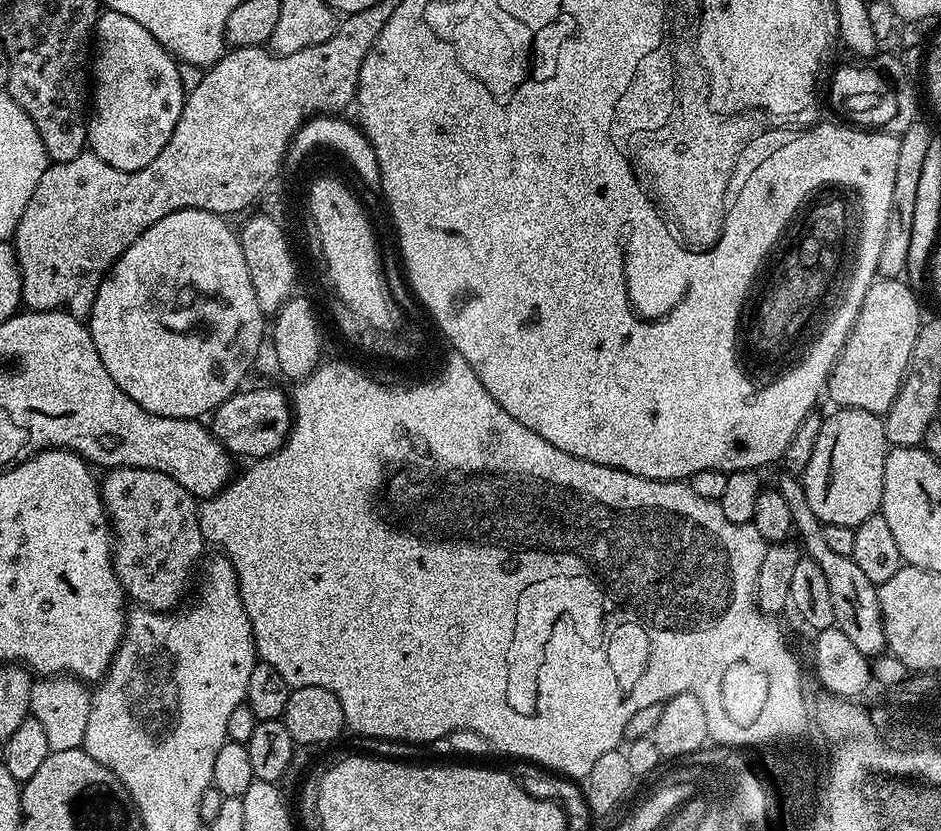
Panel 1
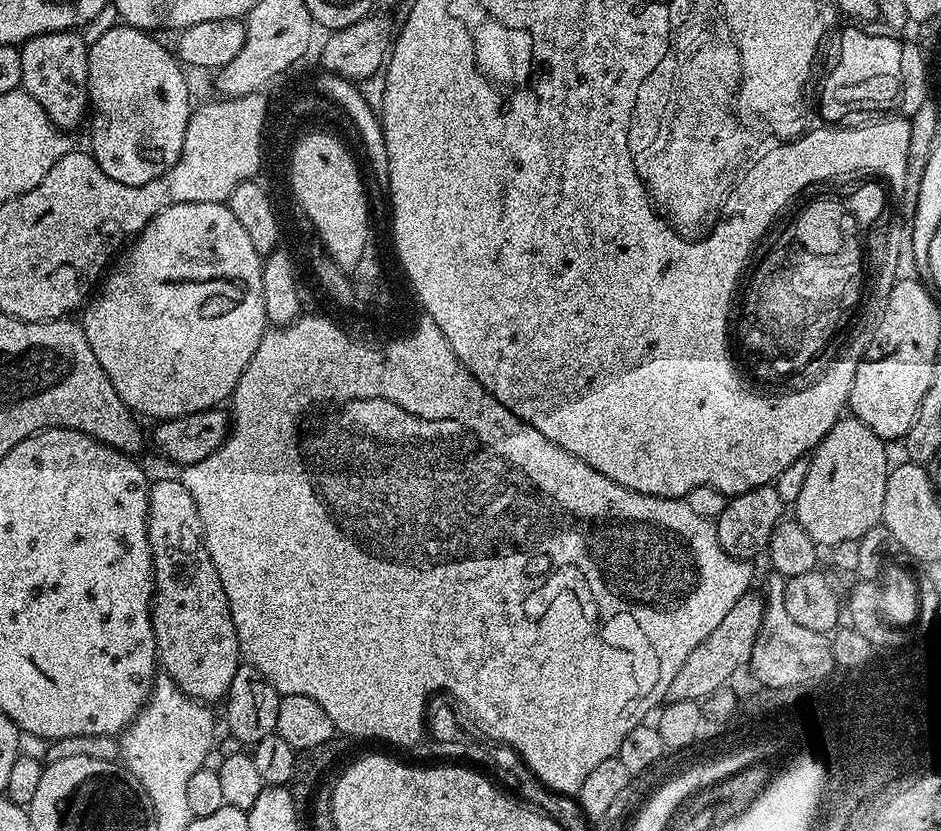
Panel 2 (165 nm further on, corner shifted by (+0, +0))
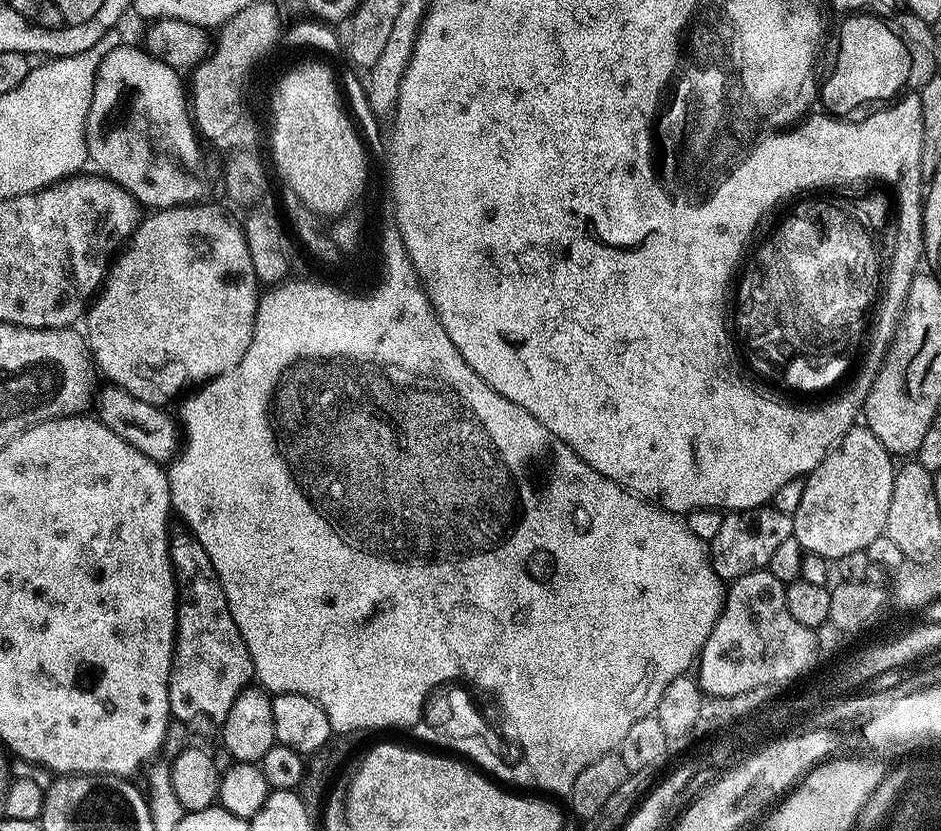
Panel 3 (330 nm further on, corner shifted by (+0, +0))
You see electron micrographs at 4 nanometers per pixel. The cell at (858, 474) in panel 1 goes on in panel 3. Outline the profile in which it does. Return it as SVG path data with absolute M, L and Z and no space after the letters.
M854 426L804 480L802 502L798 502L798 510L791 513L793 536L804 547L805 553L821 556L830 562L841 560L846 554L867 550L874 538L885 535L895 477L892 453L885 450L867 426Z

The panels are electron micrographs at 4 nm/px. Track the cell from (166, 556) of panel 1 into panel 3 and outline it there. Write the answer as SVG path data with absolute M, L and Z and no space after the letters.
M190 534L173 535L168 549L176 571L178 611L176 614L176 652L168 679L170 716L181 720L192 732L223 729L226 714L240 693L253 683L252 655L230 614L222 582L202 546Z

